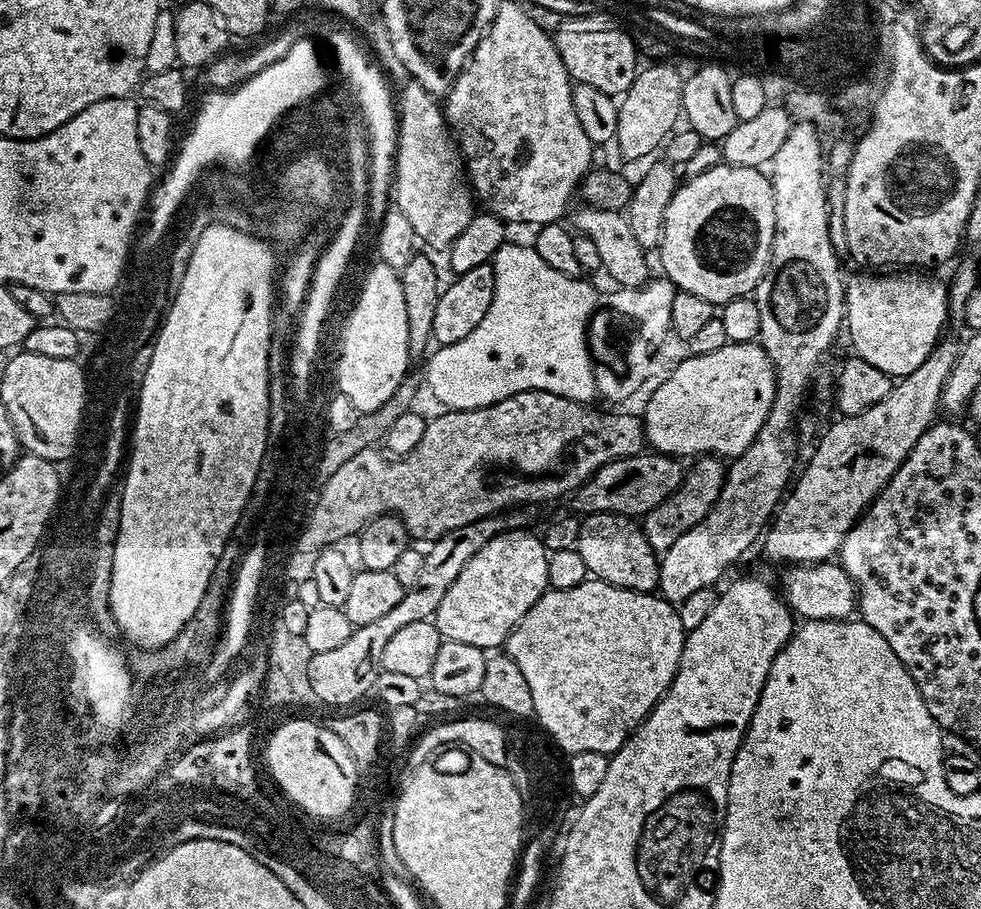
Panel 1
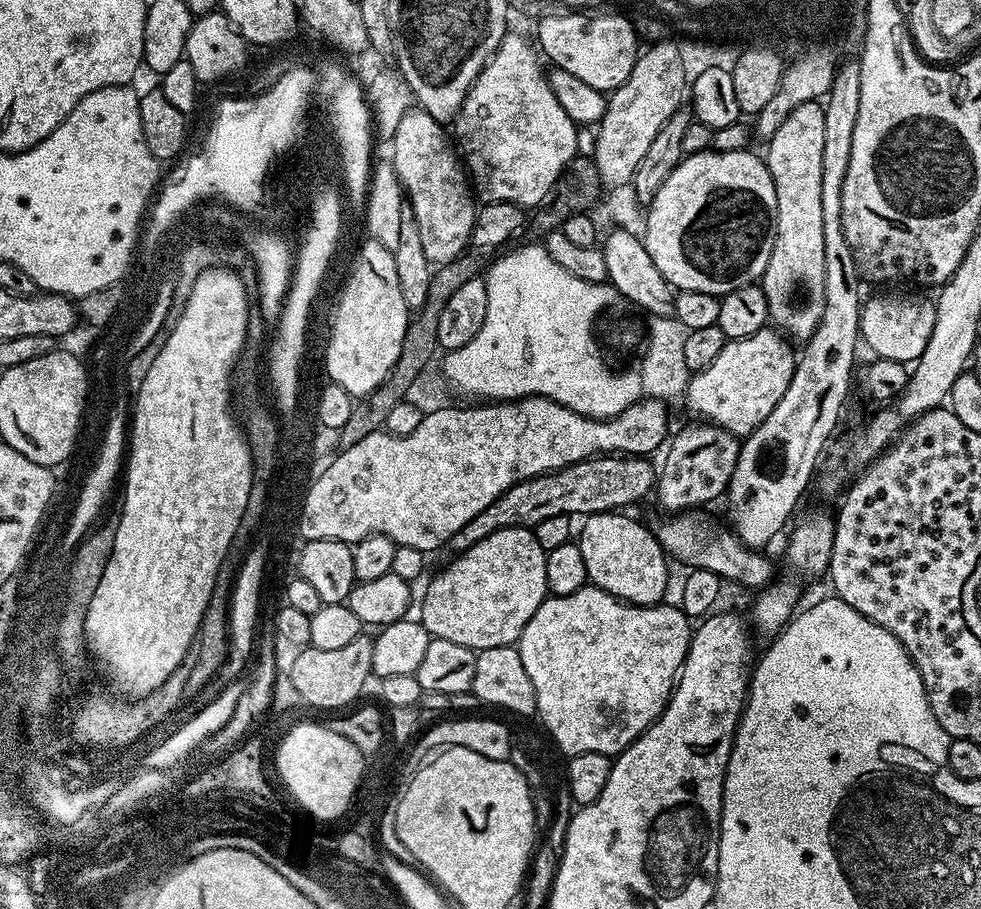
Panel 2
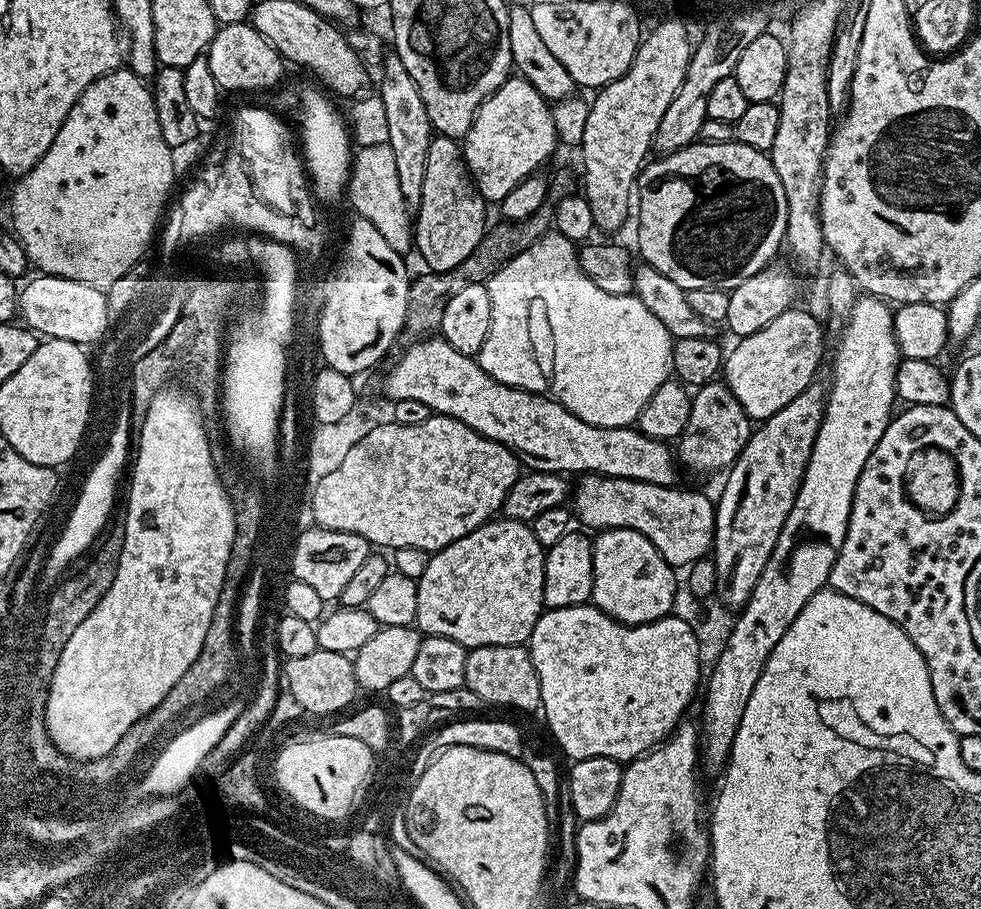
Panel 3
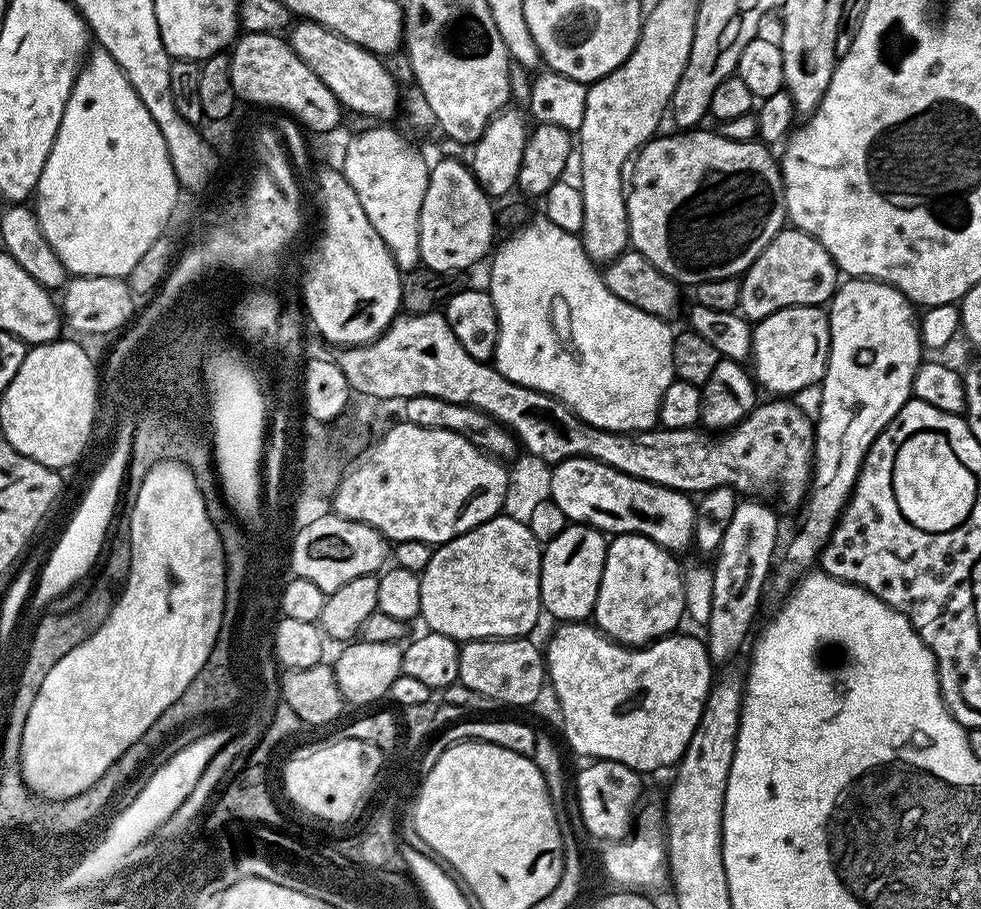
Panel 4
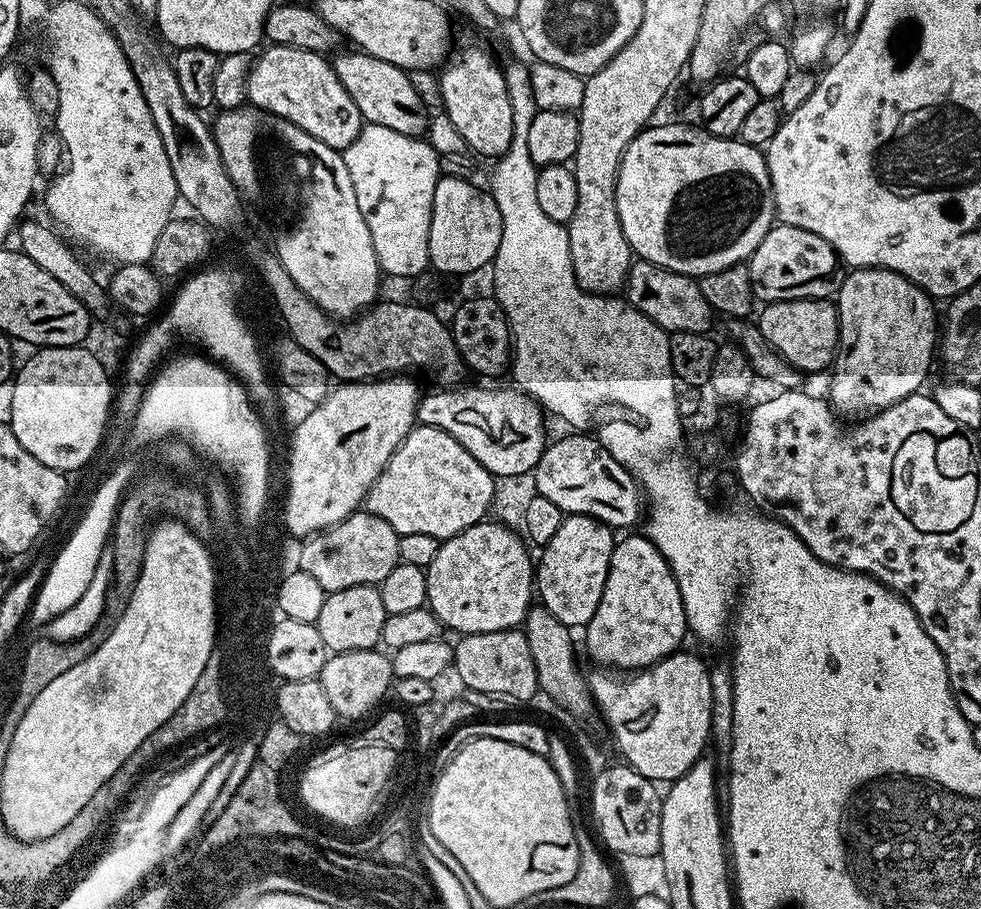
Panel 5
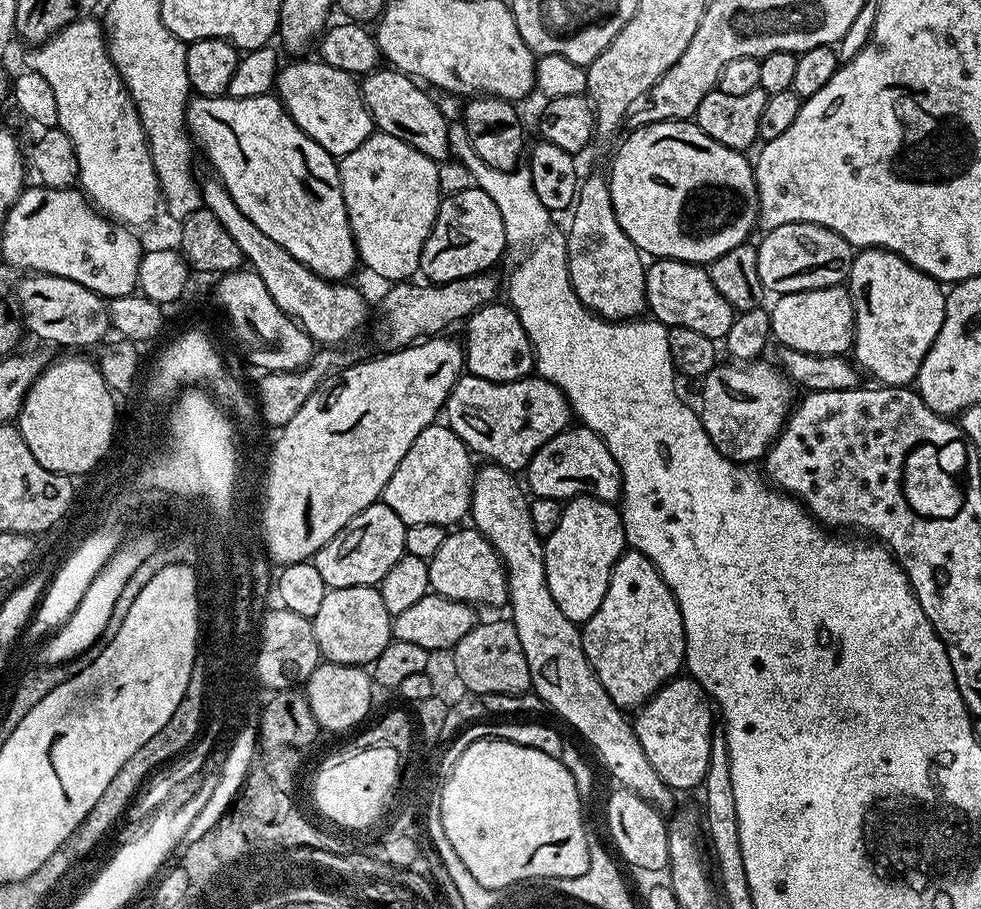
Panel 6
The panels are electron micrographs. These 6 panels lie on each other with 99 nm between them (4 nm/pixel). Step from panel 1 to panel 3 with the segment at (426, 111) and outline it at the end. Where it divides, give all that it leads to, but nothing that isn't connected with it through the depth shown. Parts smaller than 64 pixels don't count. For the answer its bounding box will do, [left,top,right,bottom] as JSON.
[414,135,486,271]

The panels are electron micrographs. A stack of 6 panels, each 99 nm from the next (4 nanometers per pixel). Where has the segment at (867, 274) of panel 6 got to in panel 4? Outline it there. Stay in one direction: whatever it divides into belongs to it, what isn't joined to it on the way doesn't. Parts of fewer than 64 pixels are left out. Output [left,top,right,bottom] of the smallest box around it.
[770,279,922,594]

